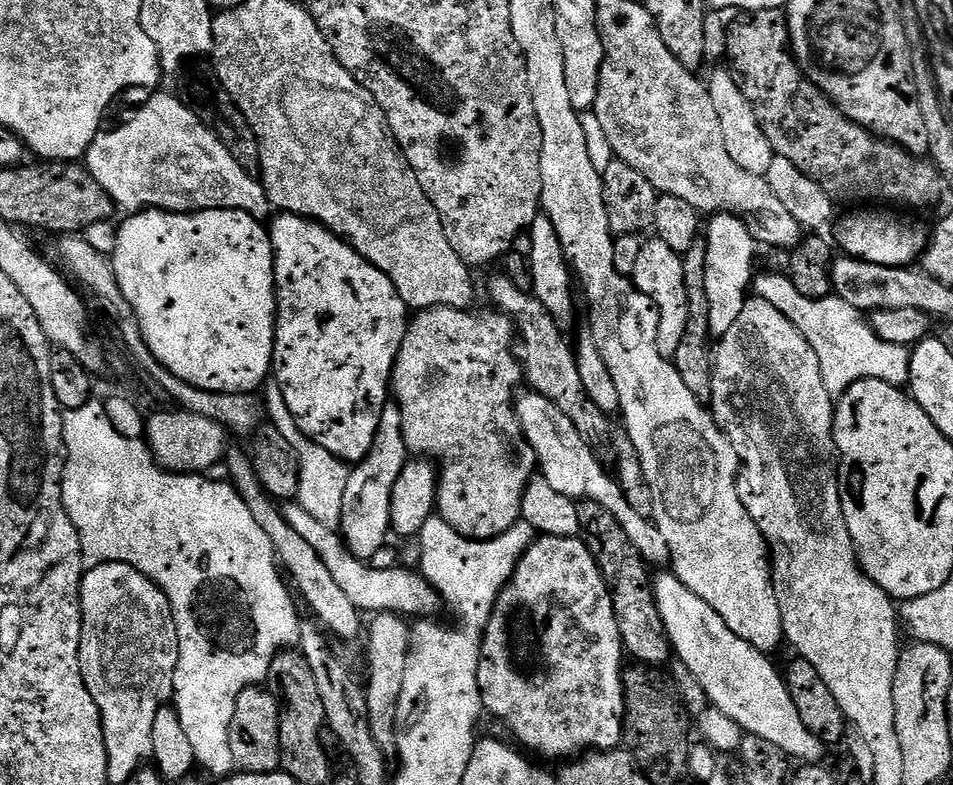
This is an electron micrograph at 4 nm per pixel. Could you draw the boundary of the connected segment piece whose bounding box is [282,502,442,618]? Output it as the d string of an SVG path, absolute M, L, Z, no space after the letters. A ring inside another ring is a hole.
M288 502L283 505L282 511L286 522L290 522L290 526L294 526L294 530L302 534L302 538L306 538L310 546L314 546L318 558L326 562L326 570L330 570L334 582L338 582L339 588L346 593L346 598L350 598L350 602L354 602L354 606L360 609L361 613L395 612L405 618L413 618L412 616L428 618L436 614L432 612L442 608L440 595L419 571L407 572L403 566L390 570L374 570L365 561L350 554L344 544L343 536L337 529L318 522L318 519L308 514L302 505L297 502Z

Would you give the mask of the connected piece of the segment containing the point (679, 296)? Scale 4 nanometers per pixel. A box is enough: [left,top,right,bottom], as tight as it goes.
[631,239,688,357]

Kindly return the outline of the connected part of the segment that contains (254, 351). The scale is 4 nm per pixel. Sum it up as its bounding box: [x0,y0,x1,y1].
[110,208,276,394]

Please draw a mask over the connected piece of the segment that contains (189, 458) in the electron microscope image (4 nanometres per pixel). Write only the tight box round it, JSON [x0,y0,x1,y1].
[144,410,229,474]

